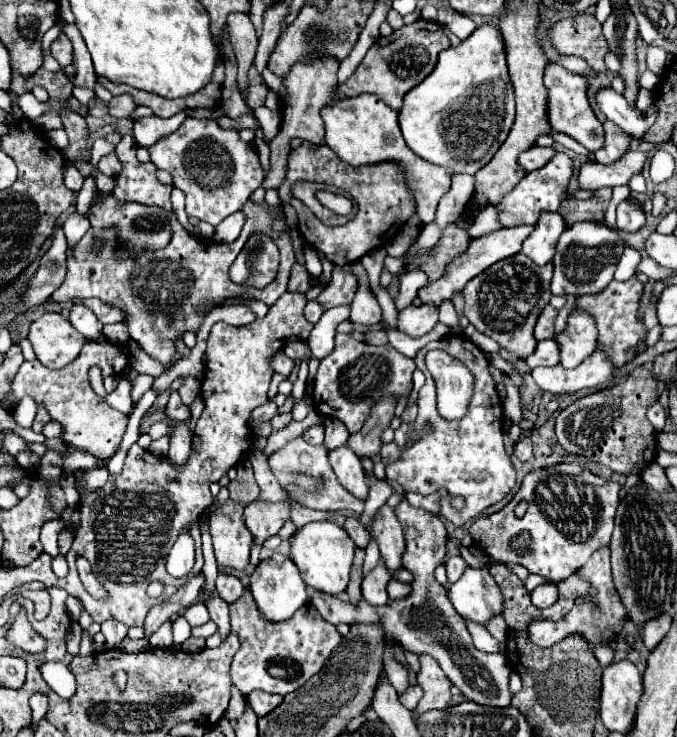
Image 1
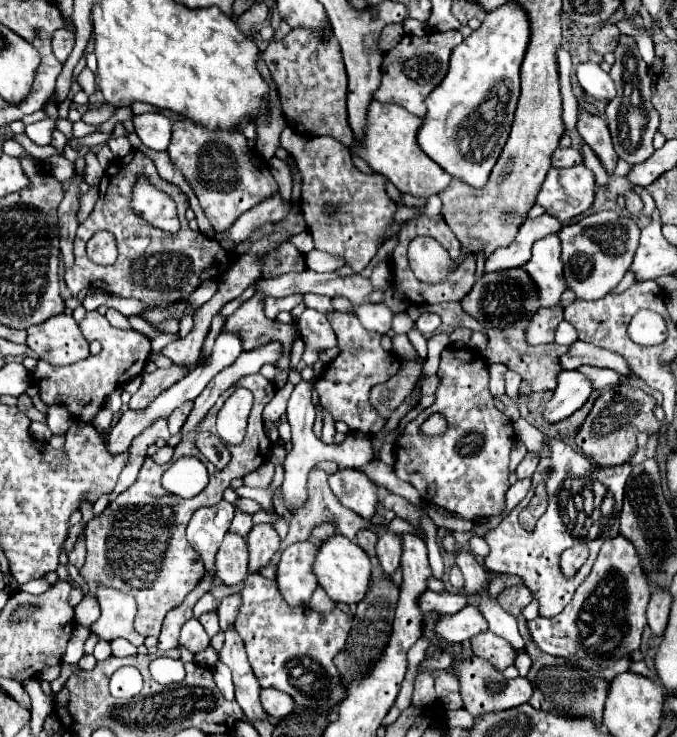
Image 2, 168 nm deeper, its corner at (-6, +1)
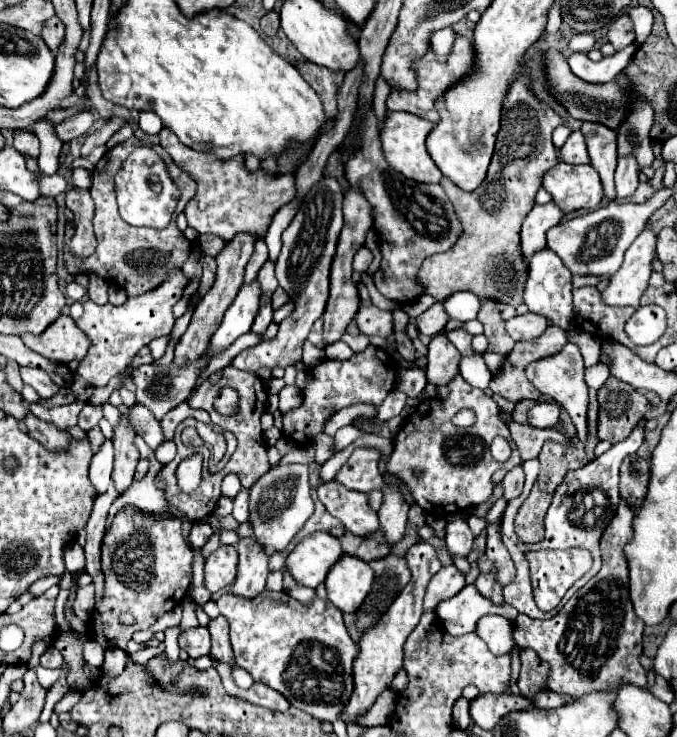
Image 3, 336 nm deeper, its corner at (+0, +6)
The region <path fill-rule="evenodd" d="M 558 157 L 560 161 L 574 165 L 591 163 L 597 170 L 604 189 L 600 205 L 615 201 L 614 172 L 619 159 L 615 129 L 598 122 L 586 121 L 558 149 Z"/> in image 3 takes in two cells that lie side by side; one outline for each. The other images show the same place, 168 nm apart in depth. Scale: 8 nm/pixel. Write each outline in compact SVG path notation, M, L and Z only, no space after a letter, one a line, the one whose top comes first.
M584 122L580 132L588 150L590 163L597 170L604 189L604 197L600 205L607 205L615 201L616 188L614 172L618 164L617 141L615 129L611 129L598 122Z
M580 130L569 135L565 144L558 149L558 157L560 161L574 165L590 163L583 133Z

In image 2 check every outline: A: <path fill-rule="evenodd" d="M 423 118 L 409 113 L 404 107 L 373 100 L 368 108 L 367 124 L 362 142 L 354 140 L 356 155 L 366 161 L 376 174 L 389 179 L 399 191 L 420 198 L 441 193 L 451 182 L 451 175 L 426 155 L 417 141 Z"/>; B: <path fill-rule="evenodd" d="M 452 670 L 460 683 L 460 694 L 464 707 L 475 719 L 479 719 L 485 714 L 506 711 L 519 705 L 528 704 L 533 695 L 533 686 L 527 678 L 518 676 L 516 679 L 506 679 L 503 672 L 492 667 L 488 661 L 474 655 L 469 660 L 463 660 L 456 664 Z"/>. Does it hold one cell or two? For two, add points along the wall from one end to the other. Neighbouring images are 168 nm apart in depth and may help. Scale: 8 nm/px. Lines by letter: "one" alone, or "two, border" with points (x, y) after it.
A: one
B: one

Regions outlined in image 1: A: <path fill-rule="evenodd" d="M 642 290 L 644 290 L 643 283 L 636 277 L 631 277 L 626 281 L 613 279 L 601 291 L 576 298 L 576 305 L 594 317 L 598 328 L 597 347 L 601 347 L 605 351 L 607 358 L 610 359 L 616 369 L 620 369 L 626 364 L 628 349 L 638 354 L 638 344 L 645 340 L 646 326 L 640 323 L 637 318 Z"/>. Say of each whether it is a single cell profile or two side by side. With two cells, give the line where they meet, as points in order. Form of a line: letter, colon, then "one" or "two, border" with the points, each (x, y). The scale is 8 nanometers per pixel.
A: one

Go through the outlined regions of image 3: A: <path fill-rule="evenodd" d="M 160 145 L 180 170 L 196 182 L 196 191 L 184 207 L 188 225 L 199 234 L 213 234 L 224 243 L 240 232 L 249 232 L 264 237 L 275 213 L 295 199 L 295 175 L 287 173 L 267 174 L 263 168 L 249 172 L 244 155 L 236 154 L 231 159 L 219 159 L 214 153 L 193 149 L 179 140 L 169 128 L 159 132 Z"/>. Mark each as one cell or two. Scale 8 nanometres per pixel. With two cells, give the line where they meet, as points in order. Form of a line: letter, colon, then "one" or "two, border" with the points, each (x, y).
A: one

